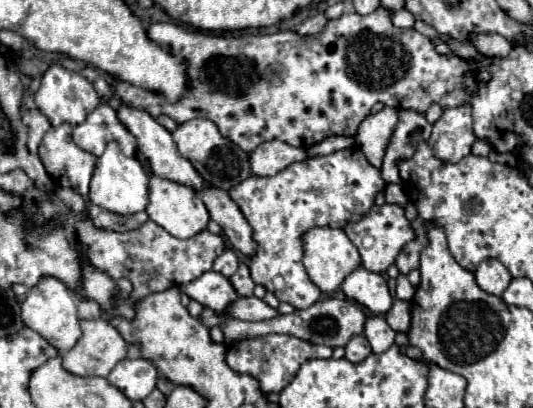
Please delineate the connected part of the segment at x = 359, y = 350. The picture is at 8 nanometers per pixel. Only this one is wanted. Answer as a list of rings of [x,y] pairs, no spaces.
[[[362,334],[350,338],[350,342],[344,348],[346,348],[346,360],[350,360],[350,362],[362,362],[368,354],[372,354],[370,344]]]

